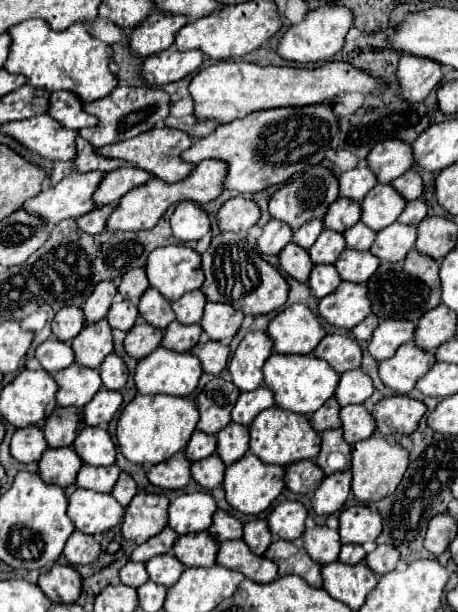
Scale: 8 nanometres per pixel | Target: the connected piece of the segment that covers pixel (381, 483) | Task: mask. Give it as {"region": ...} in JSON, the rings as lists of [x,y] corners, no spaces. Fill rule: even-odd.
{"region":[[[373,433],[371,439],[363,439],[355,445],[351,445],[351,493],[359,503],[375,503],[383,497],[389,497],[395,493],[405,469],[407,469],[407,457],[409,453],[399,445],[393,443],[379,433]]]}

